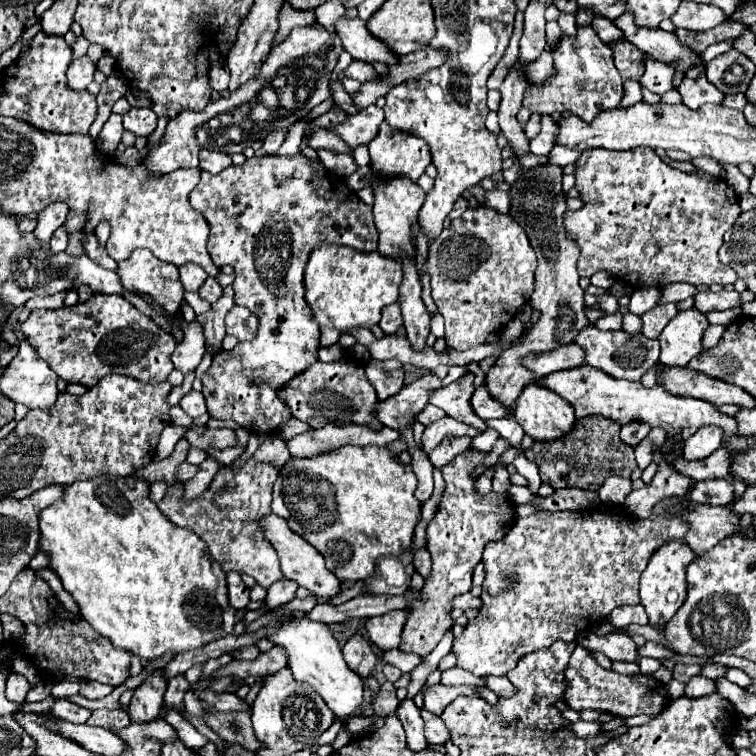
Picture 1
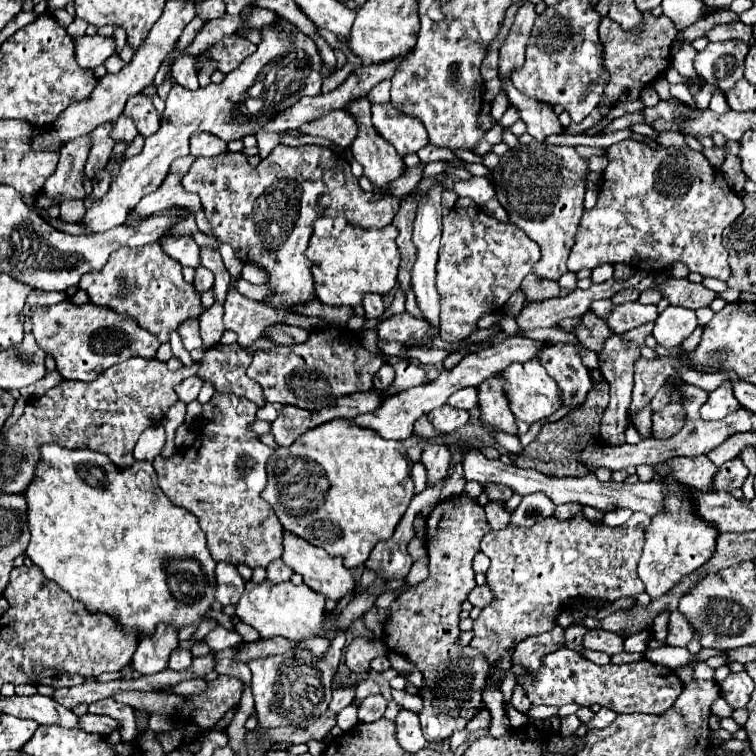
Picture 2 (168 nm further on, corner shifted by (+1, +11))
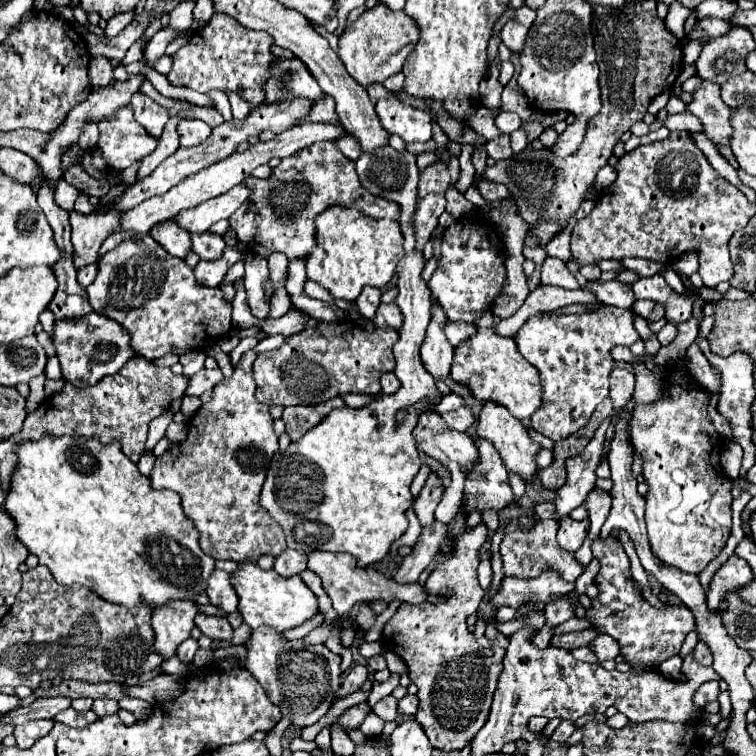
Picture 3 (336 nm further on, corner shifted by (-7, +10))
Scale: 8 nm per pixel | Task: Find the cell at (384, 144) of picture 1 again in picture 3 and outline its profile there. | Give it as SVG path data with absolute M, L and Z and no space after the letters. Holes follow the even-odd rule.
M396 96L380 98L376 112L390 134L398 134L404 142L428 142L432 138L432 118L424 110L404 104Z

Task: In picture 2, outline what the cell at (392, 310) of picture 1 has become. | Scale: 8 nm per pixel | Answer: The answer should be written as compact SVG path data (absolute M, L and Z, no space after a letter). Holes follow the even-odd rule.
M368 293L368 297L364 297L362 307L366 309L366 317L368 319L378 319L386 311L382 295L374 295L374 293Z

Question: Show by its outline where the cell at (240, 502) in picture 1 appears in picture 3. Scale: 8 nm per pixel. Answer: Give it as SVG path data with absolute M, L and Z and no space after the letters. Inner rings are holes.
M248 350L240 362L234 368L234 374L226 380L222 380L212 390L212 398L202 404L188 422L188 438L182 444L176 444L172 450L168 448L164 456L156 458L154 470L150 472L152 486L168 488L180 494L184 514L194 522L194 528L200 534L200 548L204 554L218 558L218 560L234 560L234 562L256 562L262 554L278 556L286 550L284 532L272 518L268 518L268 512L260 508L260 488L264 484L268 462L272 460L274 452L278 450L278 436L272 428L274 418L268 412L268 406L256 402L256 382L252 378L252 362L258 354L254 350Z

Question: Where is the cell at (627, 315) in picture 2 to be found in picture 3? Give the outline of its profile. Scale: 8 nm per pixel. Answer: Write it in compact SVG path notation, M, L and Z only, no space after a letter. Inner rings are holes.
M602 306L592 314L536 314L514 336L520 354L536 366L542 384L542 406L532 414L532 430L552 442L564 440L584 428L594 408L608 396L608 374L614 360L610 350L618 344L632 346L640 336L632 326L634 312Z

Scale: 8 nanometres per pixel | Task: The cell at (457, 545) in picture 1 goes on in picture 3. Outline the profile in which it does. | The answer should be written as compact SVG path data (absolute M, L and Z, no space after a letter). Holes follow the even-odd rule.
M478 524L472 532L464 532L454 538L454 556L438 566L426 580L430 594L444 590L448 598L442 604L400 604L396 614L388 620L382 632L382 648L396 652L408 666L412 684L418 686L418 712L416 722L426 732L430 744L436 750L450 752L462 750L474 734L484 726L492 694L502 670L504 648L492 648L492 660L474 660L482 656L482 648L474 634L466 626L466 618L478 610L484 590L478 584L476 568L480 548L488 540L488 528Z

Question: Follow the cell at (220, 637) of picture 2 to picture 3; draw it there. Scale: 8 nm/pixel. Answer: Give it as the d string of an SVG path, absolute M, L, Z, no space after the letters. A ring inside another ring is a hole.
M196 614L194 624L200 628L202 634L216 638L216 640L230 640L232 638L232 626L226 620L226 616L206 616L206 614Z

